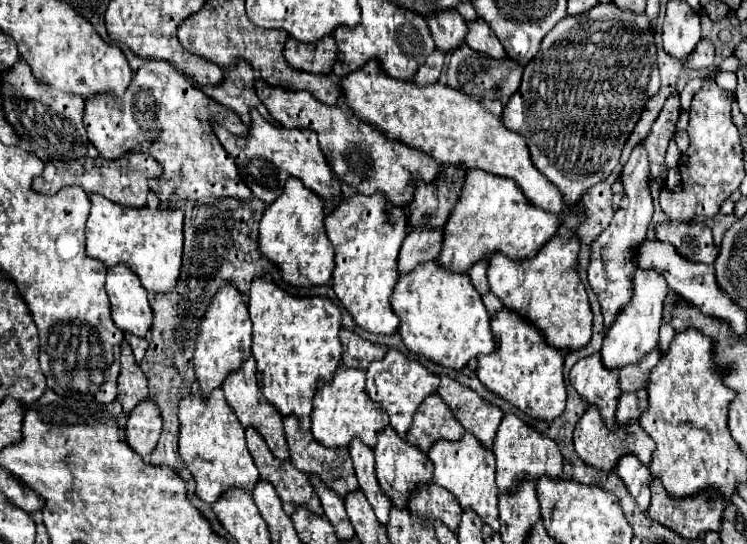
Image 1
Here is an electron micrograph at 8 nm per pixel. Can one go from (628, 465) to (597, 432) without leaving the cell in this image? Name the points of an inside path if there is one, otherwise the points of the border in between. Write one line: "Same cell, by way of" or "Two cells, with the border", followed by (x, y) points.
Two cells, with the border (615, 470), (619, 460), (627, 454), (637, 456), (641, 464), (650, 468)

